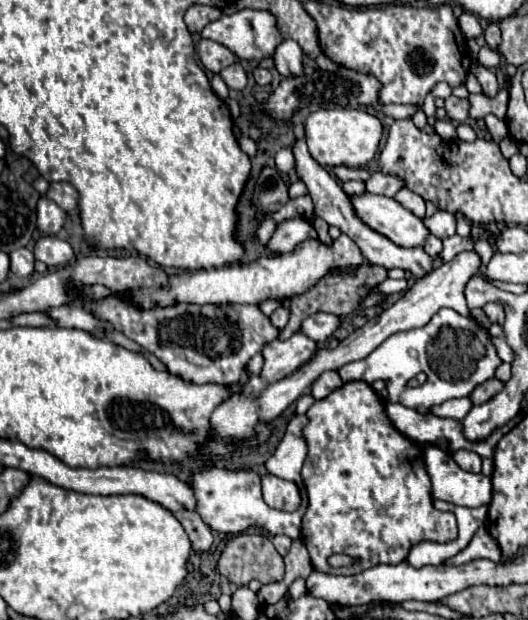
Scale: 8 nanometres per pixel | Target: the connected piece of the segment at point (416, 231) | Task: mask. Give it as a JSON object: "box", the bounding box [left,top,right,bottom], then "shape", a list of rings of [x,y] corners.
{"box":[351,193,429,247],"shape":[[[363,193],[351,197],[357,215],[377,233],[389,237],[401,247],[421,247],[429,237],[429,229],[423,219],[415,217],[409,209],[399,205],[391,197]]]}

